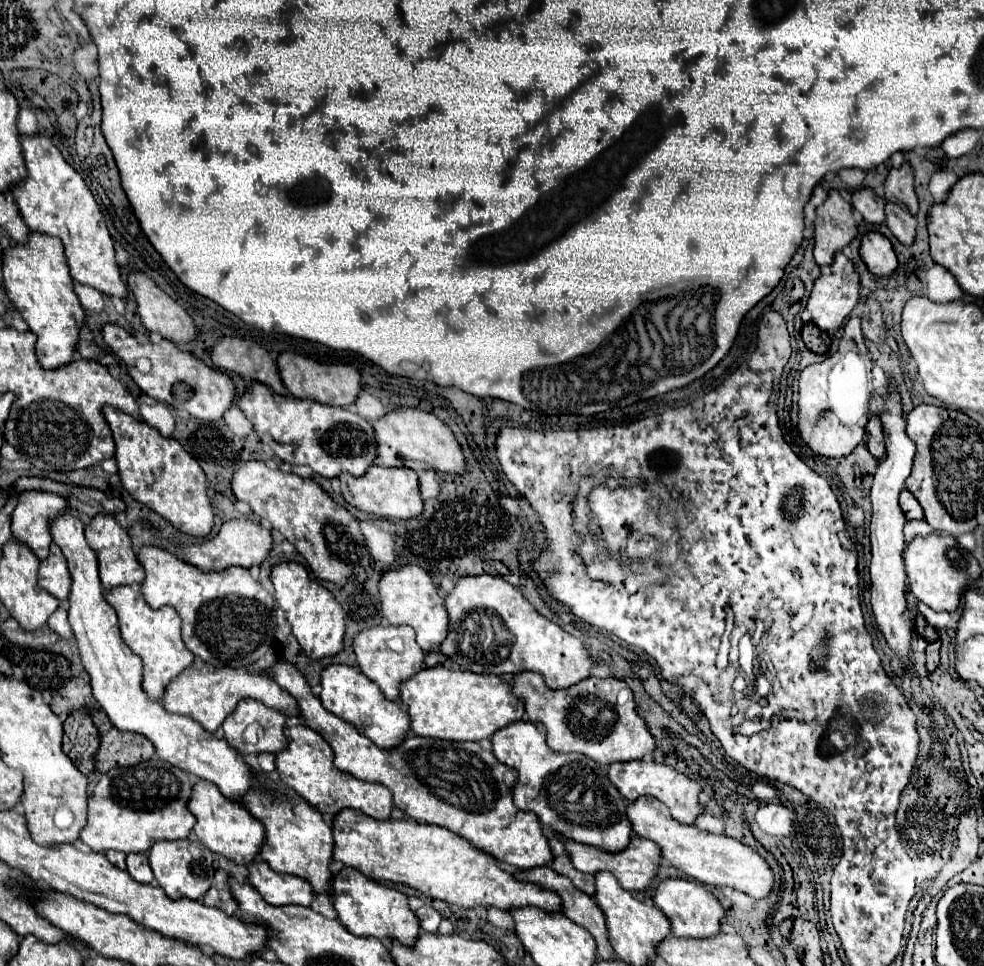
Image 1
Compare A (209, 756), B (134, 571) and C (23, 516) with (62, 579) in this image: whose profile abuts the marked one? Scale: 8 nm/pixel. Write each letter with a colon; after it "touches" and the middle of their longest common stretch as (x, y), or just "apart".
A: touches (67, 567)
B: apart
C: touches (48, 552)

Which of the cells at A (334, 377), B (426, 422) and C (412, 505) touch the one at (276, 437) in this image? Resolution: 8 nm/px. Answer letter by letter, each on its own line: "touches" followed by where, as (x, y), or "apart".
A: touches (318, 402)
B: touches (376, 440)
C: touches (356, 476)

